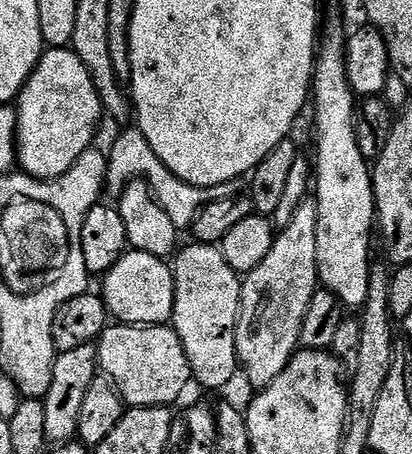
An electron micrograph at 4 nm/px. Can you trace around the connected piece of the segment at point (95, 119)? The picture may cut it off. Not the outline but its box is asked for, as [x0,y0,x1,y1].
[16,48,103,179]

